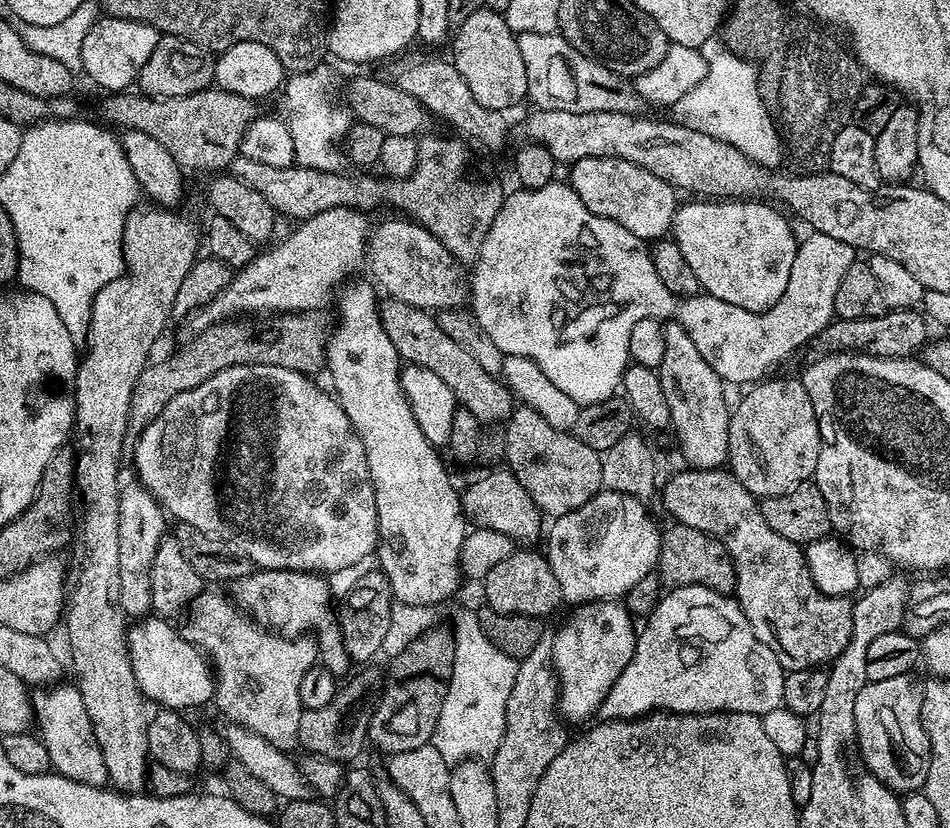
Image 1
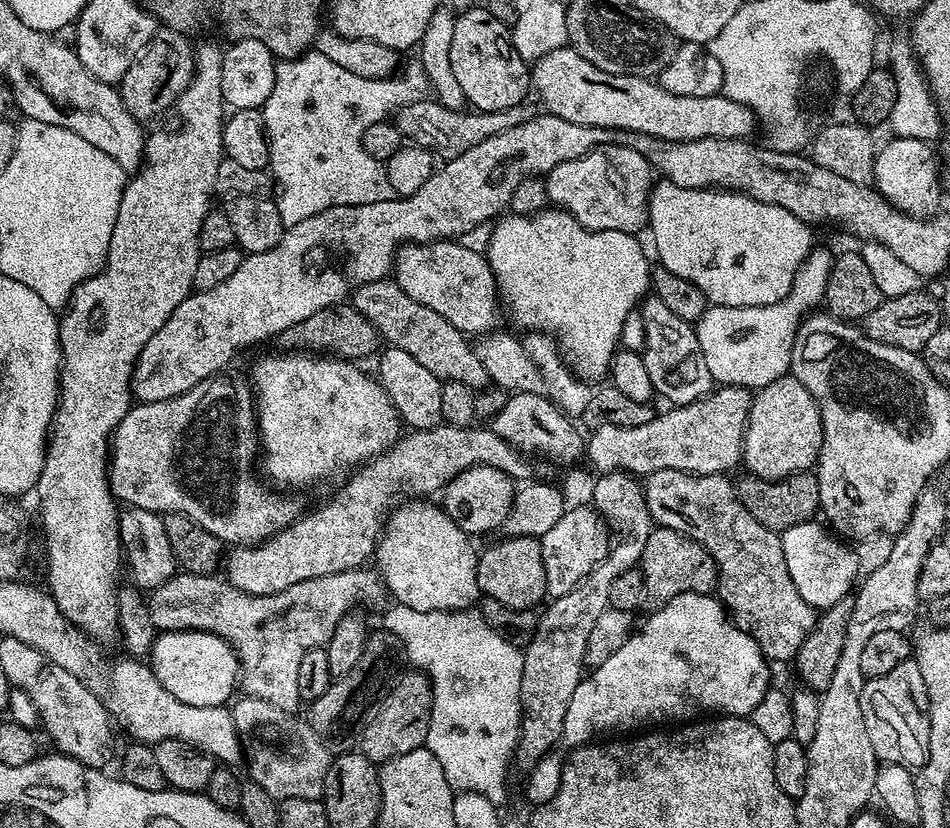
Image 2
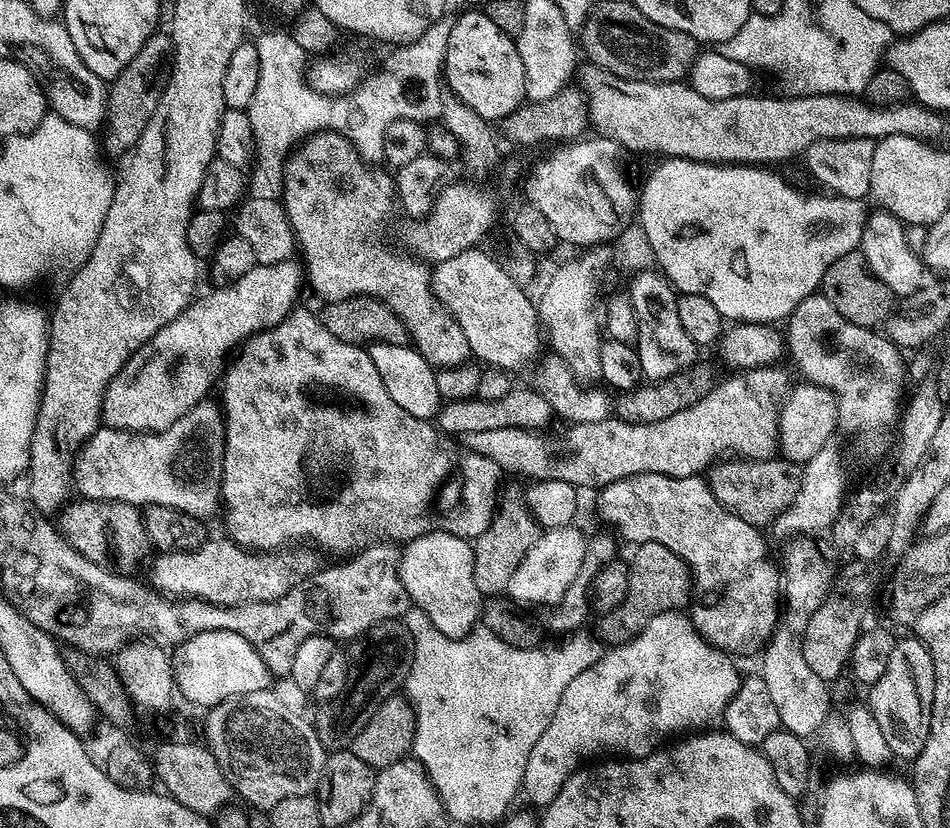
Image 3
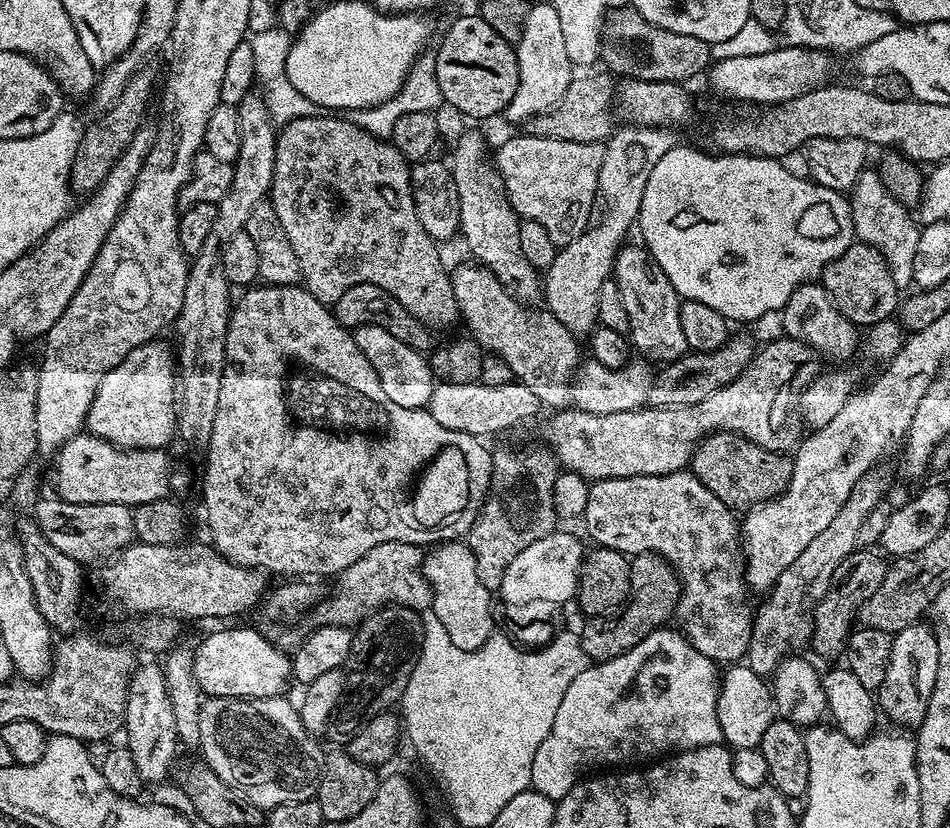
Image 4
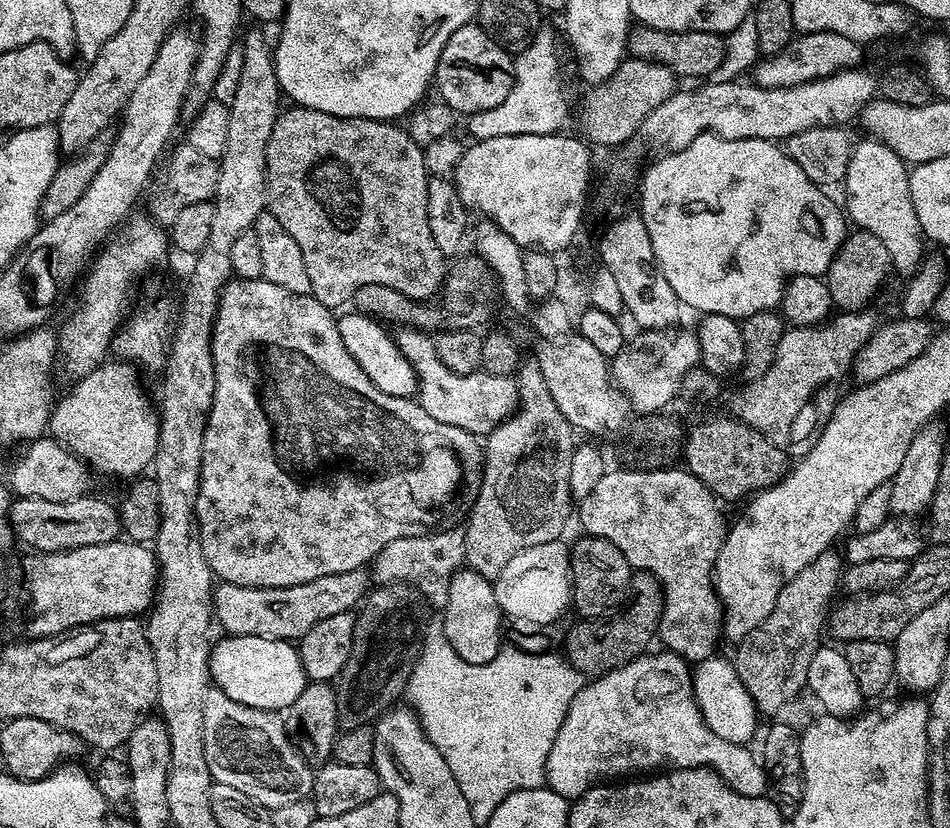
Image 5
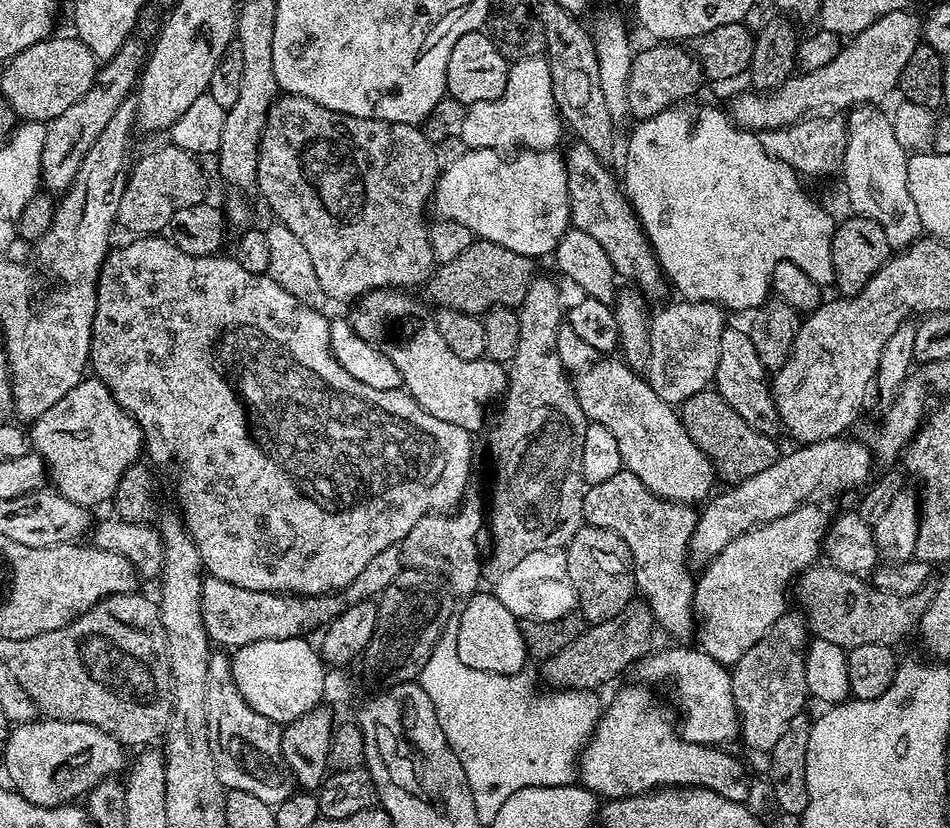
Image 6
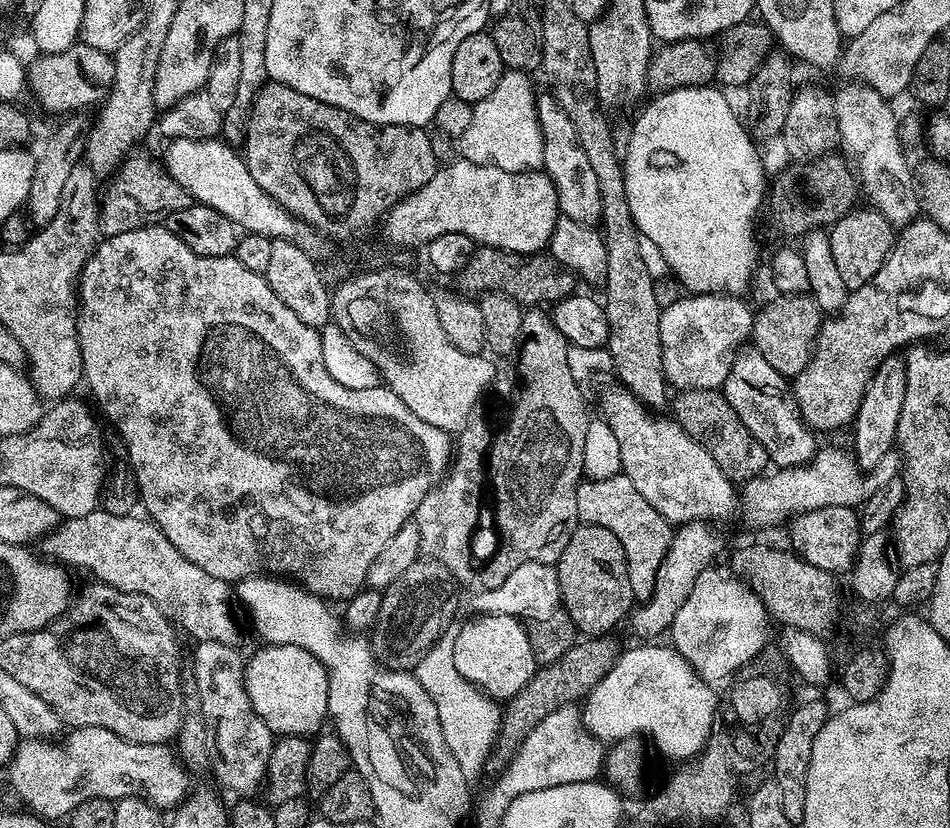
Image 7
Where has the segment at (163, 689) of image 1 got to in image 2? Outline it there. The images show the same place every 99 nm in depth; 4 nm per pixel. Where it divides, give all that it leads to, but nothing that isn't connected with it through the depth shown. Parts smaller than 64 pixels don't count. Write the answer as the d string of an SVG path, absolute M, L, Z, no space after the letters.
M160 632L152 643L150 667L158 682L186 706L227 705L238 688L236 651L221 636L209 632Z

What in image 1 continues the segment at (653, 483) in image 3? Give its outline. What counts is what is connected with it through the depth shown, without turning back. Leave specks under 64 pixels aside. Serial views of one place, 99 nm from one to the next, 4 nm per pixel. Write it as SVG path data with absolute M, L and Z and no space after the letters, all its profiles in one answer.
M718 468L683 471L674 473L665 484L663 481L664 508L673 516L671 519L675 523L709 532L714 539L721 540L726 546L736 571L734 599L746 614L756 637L766 642L770 650L774 650L774 658L778 658L778 662L786 670L816 670L821 666L831 665L850 642L853 601L847 595L828 596L816 588L805 560L805 549L782 538L778 530L770 530L770 526L766 526L766 518L762 518L757 497L746 490L746 486L742 486L742 482L738 482L731 471Z

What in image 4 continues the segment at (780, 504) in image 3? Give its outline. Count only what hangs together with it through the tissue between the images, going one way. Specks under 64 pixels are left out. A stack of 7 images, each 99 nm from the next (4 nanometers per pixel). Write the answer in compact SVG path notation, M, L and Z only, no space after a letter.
M717 432L708 437L692 456L692 475L728 508L751 510L788 491L792 460L771 447L763 448L733 432Z

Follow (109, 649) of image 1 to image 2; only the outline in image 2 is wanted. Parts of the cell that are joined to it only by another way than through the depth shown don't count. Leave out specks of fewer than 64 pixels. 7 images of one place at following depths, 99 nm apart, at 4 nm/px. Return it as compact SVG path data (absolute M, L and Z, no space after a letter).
M216 44L195 45L196 69L190 86L176 99L174 113L181 120L177 128L160 128L157 132L149 131L144 141L144 162L134 175L125 183L122 202L118 206L118 218L114 222L114 234L110 234L110 250L108 257L104 260L104 266L100 271L93 274L90 279L83 280L72 292L68 299L68 305L62 309L60 321L60 398L56 401L56 413L52 419L52 426L48 433L48 447L44 450L44 465L42 474L38 478L34 489L34 496L40 499L40 520L44 523L44 548L48 551L48 584L47 589L54 598L58 610L74 628L79 628L88 638L96 642L102 640L116 640L120 635L120 623L118 622L118 602L116 593L118 583L116 579L122 572L122 549L120 547L120 519L118 517L118 501L112 494L112 485L108 483L108 466L110 463L110 445L112 434L116 431L118 422L128 413L134 397L130 391L132 383L132 371L136 365L137 358L142 354L146 342L162 330L166 318L174 314L174 310L193 291L194 270L198 267L202 255L200 246L200 231L202 222L210 210L208 204L208 191L211 193L216 186L218 178L218 166L225 159L224 154L224 121L226 119L226 105L222 98L222 58L224 48Z

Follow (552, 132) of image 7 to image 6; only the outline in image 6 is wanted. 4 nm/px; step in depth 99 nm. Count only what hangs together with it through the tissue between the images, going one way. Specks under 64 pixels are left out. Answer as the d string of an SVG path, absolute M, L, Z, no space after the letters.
M576 142L573 148L566 152L568 166L568 215L571 227L582 230L606 250L610 262L614 266L617 277L621 281L633 280L635 287L649 301L660 300L670 285L656 261L648 236L640 227L636 211L632 209L632 201L622 191L621 181L607 168L605 161L590 150L590 146Z

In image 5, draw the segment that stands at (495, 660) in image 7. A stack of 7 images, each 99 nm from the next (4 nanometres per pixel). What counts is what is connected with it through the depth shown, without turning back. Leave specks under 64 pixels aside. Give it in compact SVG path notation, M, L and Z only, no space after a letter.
M471 570L451 573L448 584L448 605L444 608L442 635L454 646L456 655L468 664L485 664L493 660L501 650L500 620L502 613L496 601L496 590L489 577Z

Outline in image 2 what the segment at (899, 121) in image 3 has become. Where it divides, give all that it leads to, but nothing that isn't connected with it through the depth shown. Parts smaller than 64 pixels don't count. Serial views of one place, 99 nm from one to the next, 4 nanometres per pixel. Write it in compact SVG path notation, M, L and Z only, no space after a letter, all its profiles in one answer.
M565 46L563 48L559 48L558 50L550 50L550 54L546 54L540 60L535 61L535 63L533 63L530 68L530 84L534 89L535 95L536 92L538 95L540 95L541 102L544 103L546 107L548 107L545 109L547 109L551 115L557 116L558 118L566 118L566 122L578 122L578 126L598 126L599 128L611 128L616 132L635 132L637 136L653 136L659 140L669 140L670 142L690 142L691 140L697 140L698 138L728 138L730 140L746 140L753 135L751 132L754 131L755 128L757 131L758 128L758 117L752 113L749 108L742 106L738 102L734 102L733 100L729 99L728 96L723 94L717 94L714 96L683 96L682 94L670 94L670 90L666 90L662 85L660 85L659 82L652 78L645 78L643 76L615 76L614 74L606 74L606 70L598 70L598 66L594 66L590 62L586 62L586 58L582 58L582 54L578 54L576 51L574 51L574 49L571 48L571 46Z

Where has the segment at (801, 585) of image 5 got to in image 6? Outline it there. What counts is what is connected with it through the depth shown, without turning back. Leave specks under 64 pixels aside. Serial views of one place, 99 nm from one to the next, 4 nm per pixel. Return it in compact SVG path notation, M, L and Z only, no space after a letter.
M785 611L784 615L770 626L770 630L738 662L731 665L732 673L732 693L736 703L736 713L740 715L740 735L739 739L744 740L748 748L753 748L756 752L771 753L772 747L778 742L784 731L793 723L792 720L804 708L804 703L809 703L808 687L806 686L806 653L810 643L810 633L808 625L799 611Z

